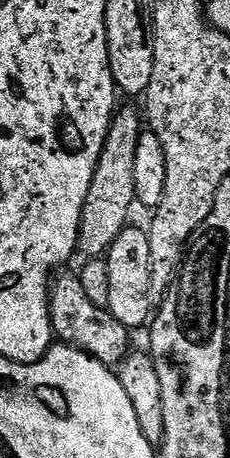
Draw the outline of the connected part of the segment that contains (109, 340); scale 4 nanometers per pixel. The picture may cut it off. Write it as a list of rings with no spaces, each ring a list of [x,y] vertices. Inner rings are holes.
[[[74,272],[63,273],[52,280],[49,286],[49,302],[51,305],[51,332],[62,344],[71,345],[81,352],[87,353],[108,367],[118,366],[127,358],[129,331],[106,309],[89,303],[85,295],[85,287],[81,287],[78,276]]]

